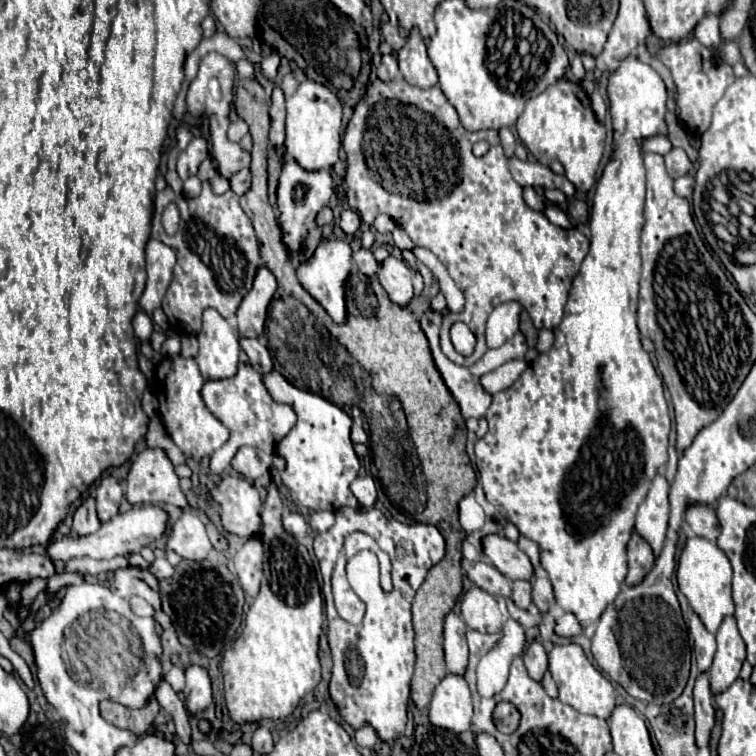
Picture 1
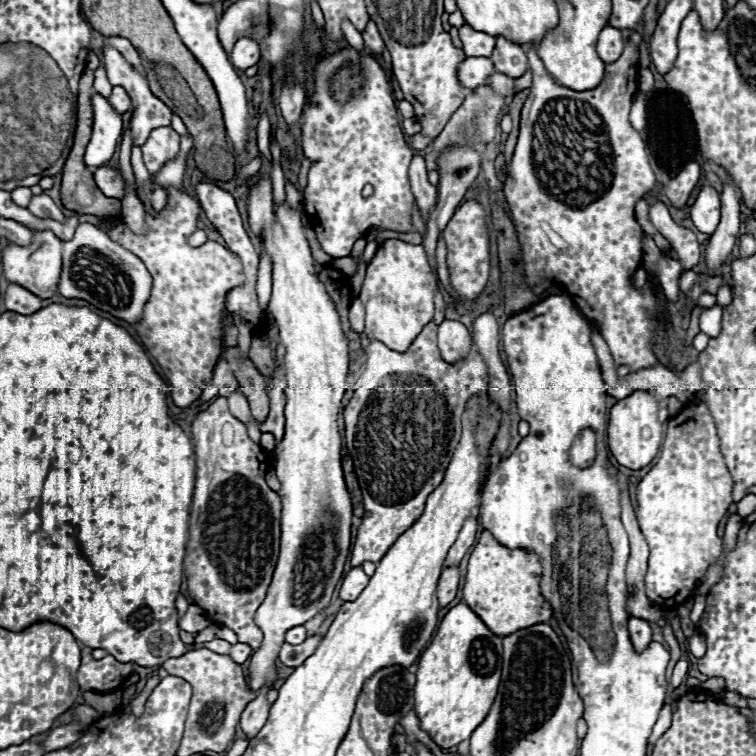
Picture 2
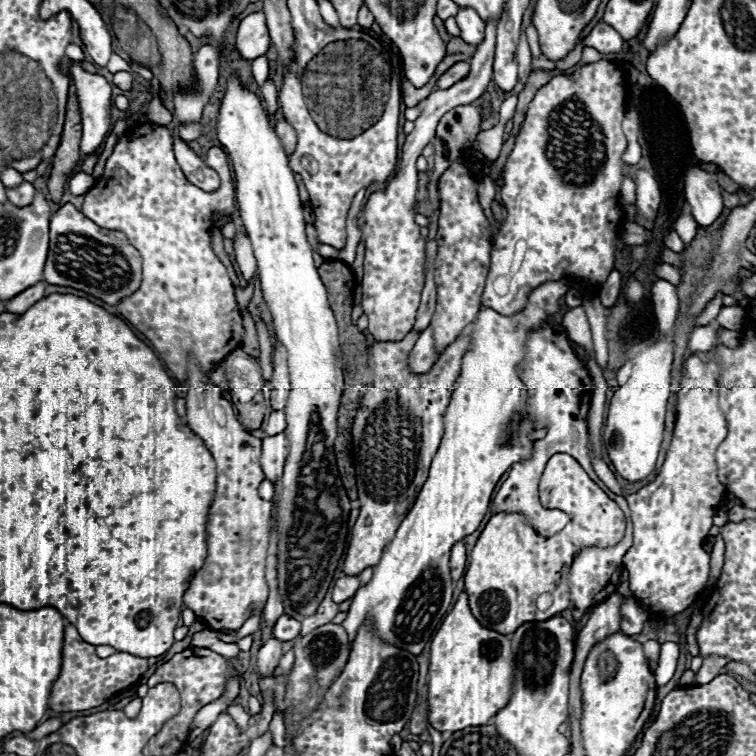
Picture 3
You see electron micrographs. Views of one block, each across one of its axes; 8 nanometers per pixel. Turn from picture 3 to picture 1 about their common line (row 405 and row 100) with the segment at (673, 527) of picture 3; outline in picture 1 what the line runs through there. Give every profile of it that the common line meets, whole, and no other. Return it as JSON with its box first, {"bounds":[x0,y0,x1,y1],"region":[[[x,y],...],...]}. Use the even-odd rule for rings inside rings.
{"bounds":[658,38,736,132],"region":[[[696,38],[682,40],[678,44],[668,44],[660,50],[658,58],[664,62],[664,66],[670,68],[674,84],[678,88],[678,118],[680,124],[688,132],[704,132],[712,120],[712,108],[722,98],[724,90],[736,80],[732,66],[728,64],[714,64],[714,66],[700,66],[700,42]]]}

